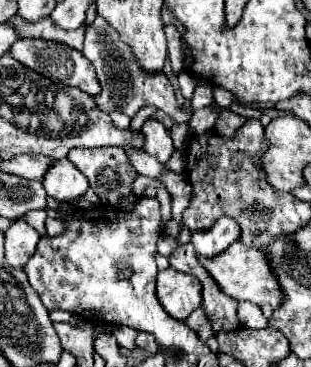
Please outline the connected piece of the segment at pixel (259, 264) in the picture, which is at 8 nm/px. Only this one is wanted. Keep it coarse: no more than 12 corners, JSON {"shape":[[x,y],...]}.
{"shape":[[235,241],[219,257],[197,257],[235,301],[281,303],[259,249]]}

